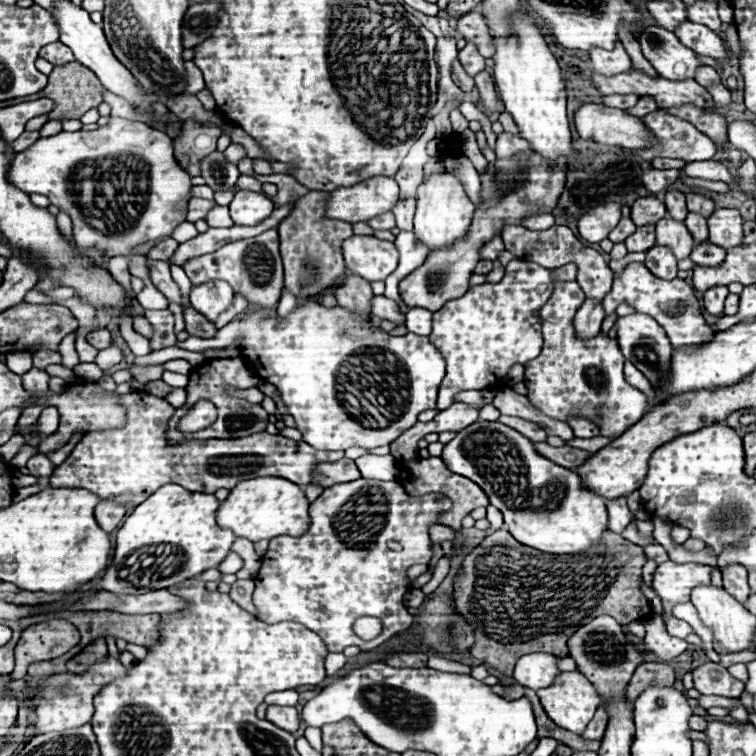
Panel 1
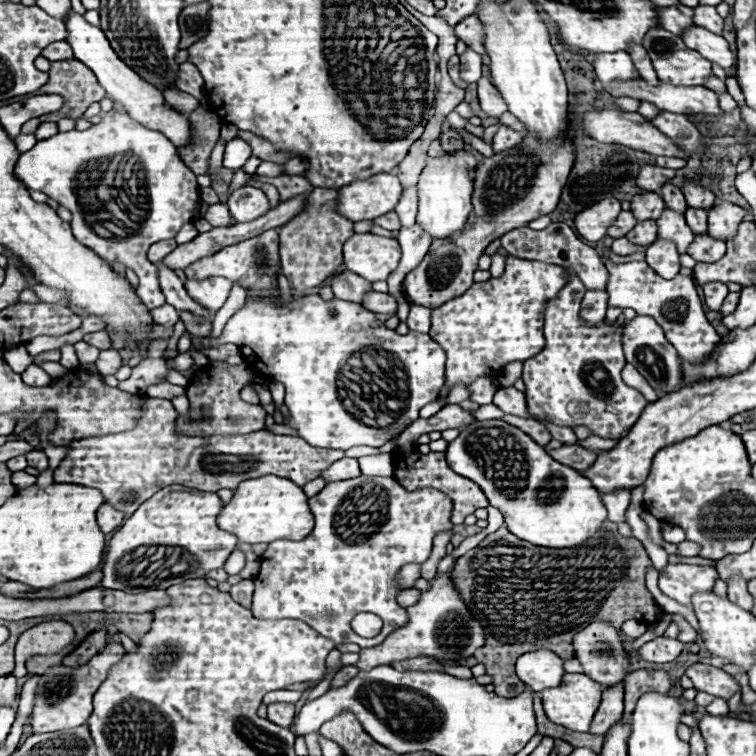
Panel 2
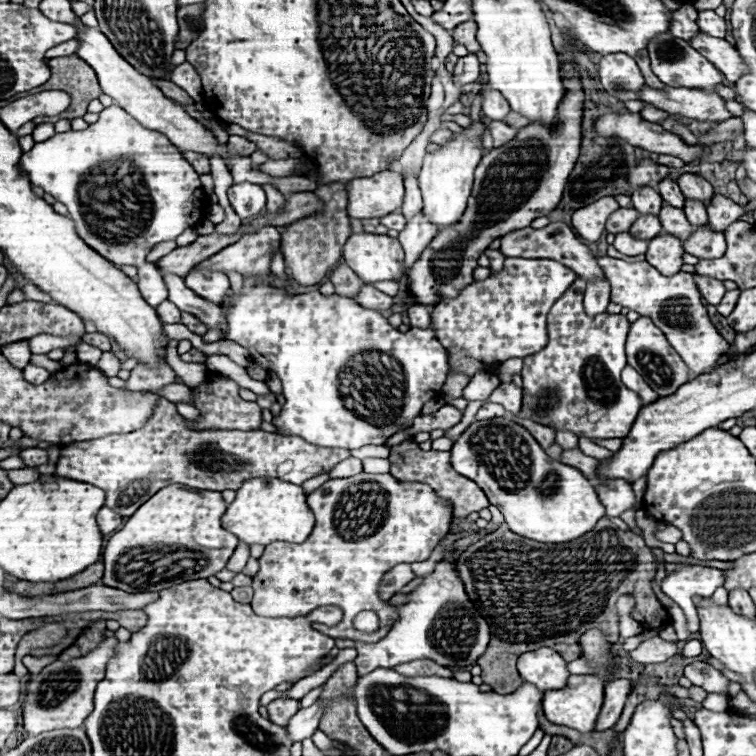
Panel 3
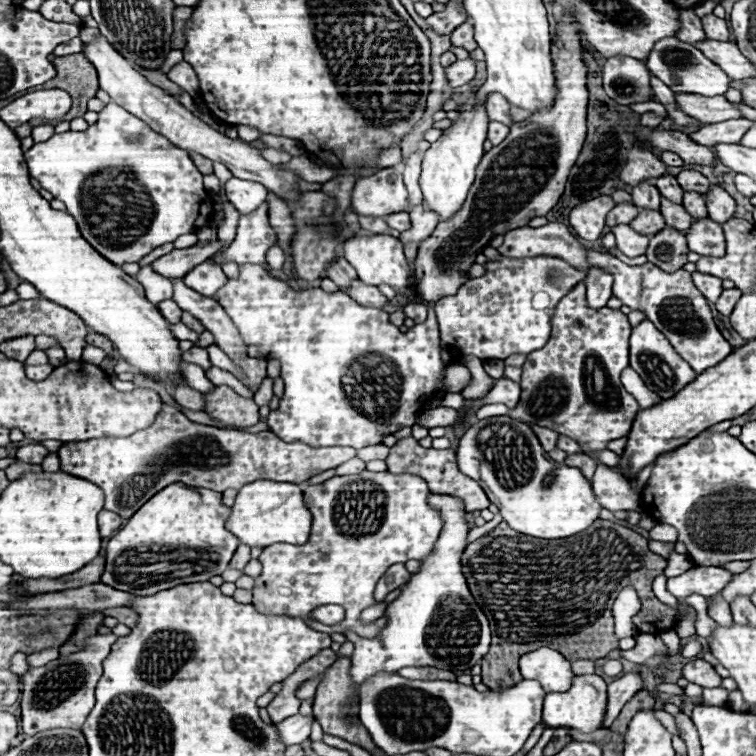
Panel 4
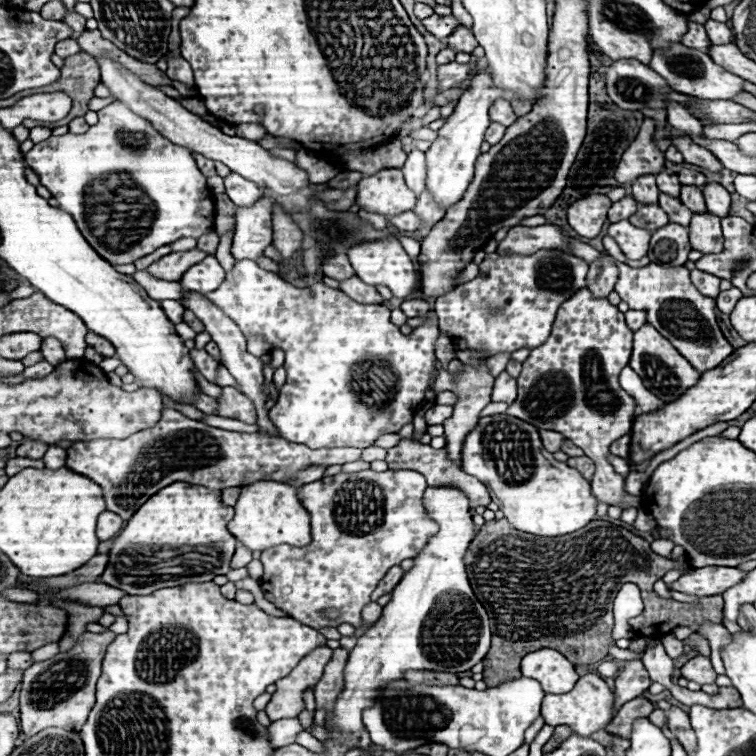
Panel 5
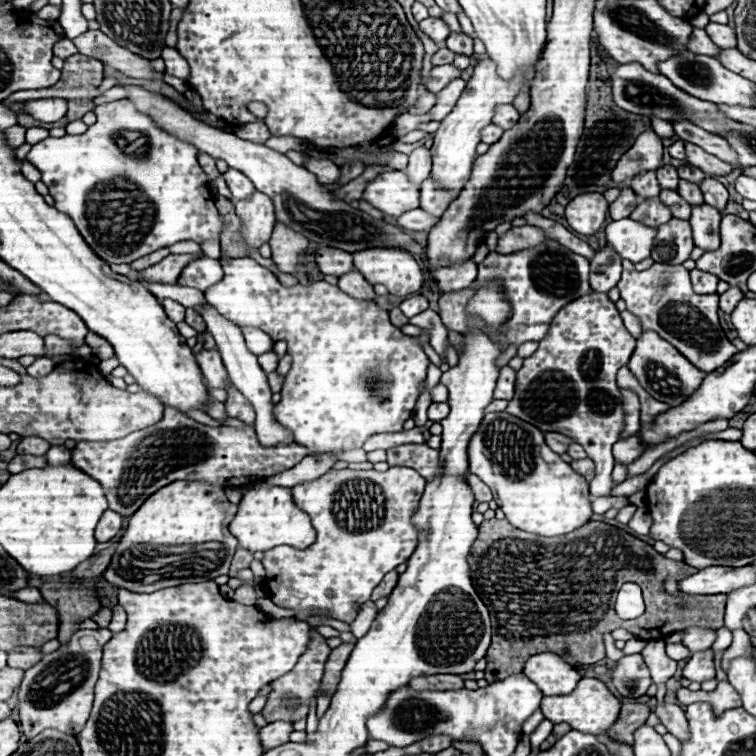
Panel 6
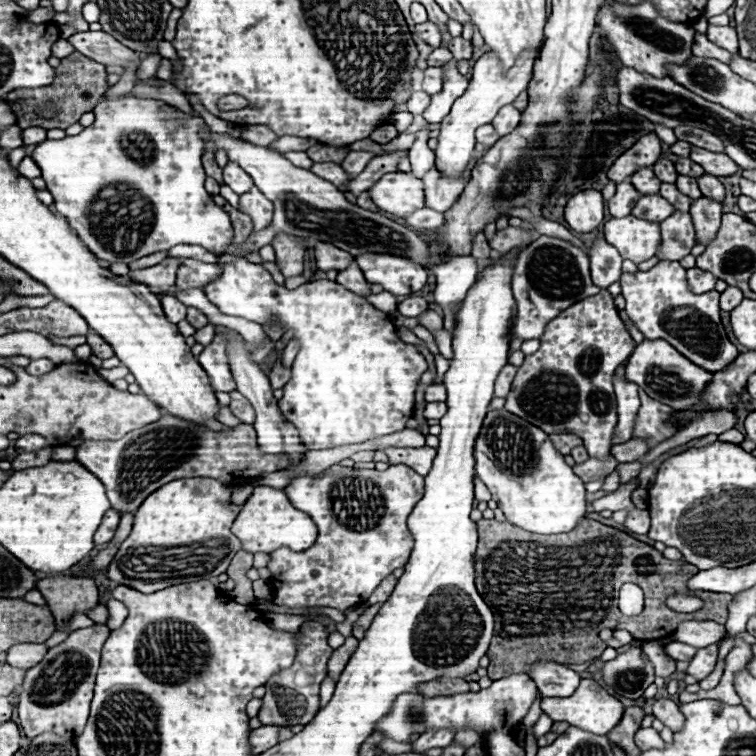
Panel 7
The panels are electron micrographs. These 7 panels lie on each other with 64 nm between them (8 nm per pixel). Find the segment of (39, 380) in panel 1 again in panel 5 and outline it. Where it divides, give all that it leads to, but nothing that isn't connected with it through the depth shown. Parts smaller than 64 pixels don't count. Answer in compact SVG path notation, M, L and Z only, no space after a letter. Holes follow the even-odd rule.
M44 360L44 362L38 362L38 364L34 364L34 366L28 366L22 374L24 374L24 378L44 378L44 376L48 376L52 370L54 370L54 366Z

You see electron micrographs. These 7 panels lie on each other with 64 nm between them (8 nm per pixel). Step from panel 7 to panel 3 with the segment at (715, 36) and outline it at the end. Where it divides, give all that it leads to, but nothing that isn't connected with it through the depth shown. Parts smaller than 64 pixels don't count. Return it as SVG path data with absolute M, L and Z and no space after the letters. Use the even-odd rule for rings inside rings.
M702 10L698 12L698 28L710 36L716 36L716 38L724 38L726 34L726 22L724 18L720 18L714 10Z

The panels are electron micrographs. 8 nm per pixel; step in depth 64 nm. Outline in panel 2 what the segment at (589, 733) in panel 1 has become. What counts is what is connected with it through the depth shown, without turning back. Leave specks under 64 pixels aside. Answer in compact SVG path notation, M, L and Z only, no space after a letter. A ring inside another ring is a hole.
M616 684L616 688L606 688L602 694L602 704L594 714L590 724L590 734L602 736L608 728L622 718L624 712L624 684Z

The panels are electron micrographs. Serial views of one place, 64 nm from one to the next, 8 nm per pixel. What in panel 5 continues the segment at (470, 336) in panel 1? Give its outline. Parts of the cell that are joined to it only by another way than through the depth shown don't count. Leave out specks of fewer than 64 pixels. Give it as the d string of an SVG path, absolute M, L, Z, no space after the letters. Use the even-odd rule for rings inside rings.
M540 250L532 256L498 256L488 254L486 260L480 264L480 276L456 286L446 296L436 300L436 314L440 320L440 330L448 338L462 338L468 350L486 352L490 356L502 352L516 352L520 348L538 348L548 340L550 328L556 316L558 306L568 300L576 290L586 288L586 272L588 264L576 256L568 256L566 252L554 250Z

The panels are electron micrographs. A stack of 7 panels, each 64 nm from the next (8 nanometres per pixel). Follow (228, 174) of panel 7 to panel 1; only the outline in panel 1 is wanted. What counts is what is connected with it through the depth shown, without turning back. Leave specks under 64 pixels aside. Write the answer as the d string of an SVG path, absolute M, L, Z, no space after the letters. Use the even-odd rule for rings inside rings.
M236 192L234 200L230 202L230 216L234 224L240 226L256 226L262 220L266 220L274 212L272 200L268 200L264 194L258 192Z

